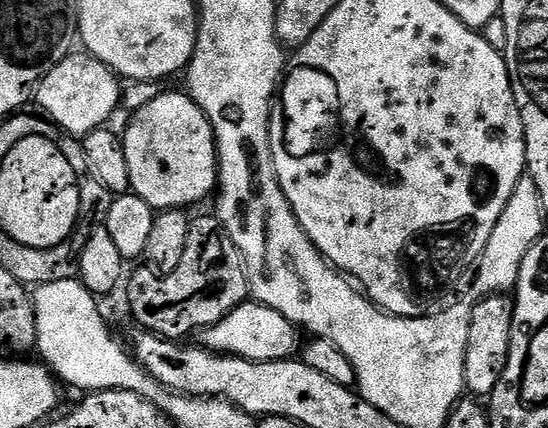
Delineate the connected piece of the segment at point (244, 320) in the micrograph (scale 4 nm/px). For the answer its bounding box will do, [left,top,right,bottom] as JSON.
[200,302,299,360]

